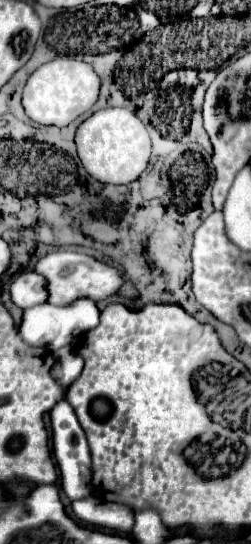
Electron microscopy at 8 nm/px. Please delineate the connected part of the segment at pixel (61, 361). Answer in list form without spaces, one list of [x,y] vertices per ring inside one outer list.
[[[62,348],[60,352],[56,352],[56,362],[52,366],[52,378],[56,378],[56,382],[60,382],[62,388],[68,388],[70,382],[80,376],[84,366],[84,360],[72,350],[72,348]]]

